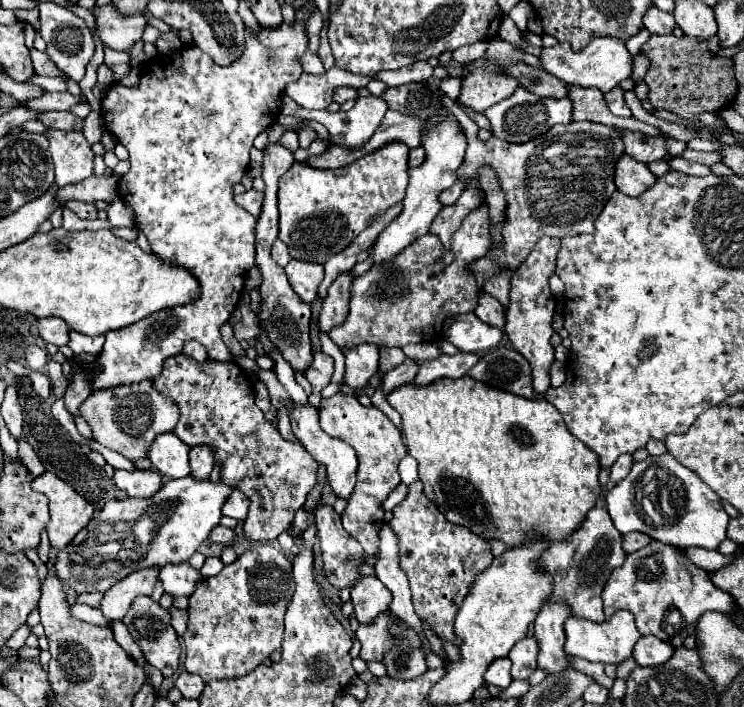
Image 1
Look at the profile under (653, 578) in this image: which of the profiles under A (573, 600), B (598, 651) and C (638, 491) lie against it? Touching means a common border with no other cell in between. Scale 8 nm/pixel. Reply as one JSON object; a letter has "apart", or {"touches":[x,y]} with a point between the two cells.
{"A":{"touches":[605,584]},"B":{"touches":[632,616]},"C":{"touches":[668,543]}}

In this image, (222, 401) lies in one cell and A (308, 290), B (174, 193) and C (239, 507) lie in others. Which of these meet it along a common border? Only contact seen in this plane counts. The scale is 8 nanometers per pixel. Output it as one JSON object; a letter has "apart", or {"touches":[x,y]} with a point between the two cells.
{"A":"apart","B":{"touches":[163,364]},"C":{"touches":[247,499]}}

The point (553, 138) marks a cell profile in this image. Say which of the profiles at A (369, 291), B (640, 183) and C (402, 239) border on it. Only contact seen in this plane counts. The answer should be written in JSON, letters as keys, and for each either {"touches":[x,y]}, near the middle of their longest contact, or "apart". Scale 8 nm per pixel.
{"A":{"touches":[450,239]},"B":{"touches":[614,171]},"C":{"touches":[462,132]}}

